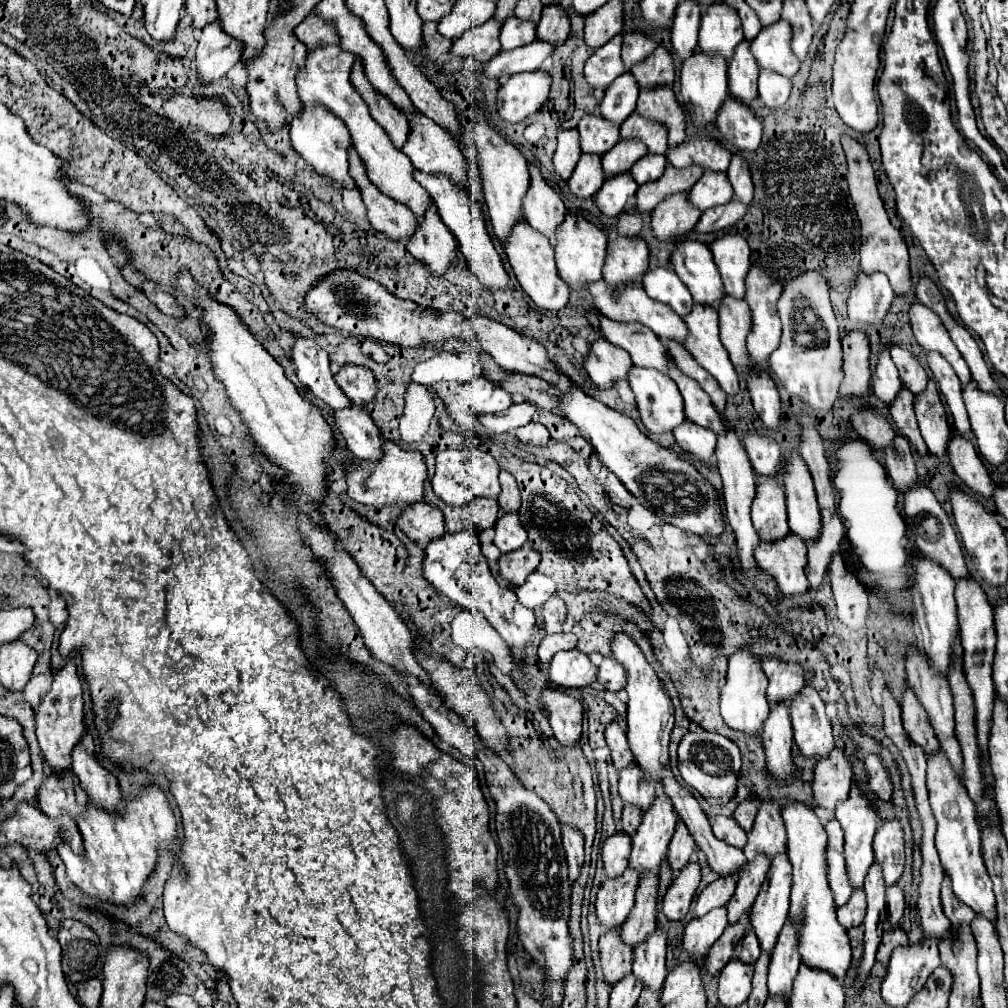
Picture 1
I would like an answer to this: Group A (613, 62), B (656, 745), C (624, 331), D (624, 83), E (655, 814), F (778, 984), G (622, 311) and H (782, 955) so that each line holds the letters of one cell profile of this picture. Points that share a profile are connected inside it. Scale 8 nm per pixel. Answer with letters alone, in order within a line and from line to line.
A
B
C
D
E
F H
G

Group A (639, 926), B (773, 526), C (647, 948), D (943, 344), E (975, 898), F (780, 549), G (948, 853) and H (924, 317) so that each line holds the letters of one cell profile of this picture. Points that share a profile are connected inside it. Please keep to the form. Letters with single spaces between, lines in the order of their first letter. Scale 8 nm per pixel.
A
B
C
D H
E G
F

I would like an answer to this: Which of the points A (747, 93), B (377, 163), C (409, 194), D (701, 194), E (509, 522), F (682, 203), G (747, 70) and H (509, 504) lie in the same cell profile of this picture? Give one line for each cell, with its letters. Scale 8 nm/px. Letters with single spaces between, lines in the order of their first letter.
A G
B C
D
E
F
H

